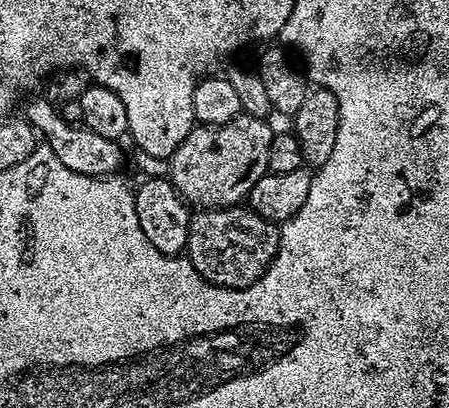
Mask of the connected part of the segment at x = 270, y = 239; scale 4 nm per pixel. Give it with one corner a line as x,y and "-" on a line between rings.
249,206
208,207
196,210
191,216
185,255
191,260
193,269
197,269
199,276
207,283
232,289
250,289
269,269
278,248
279,227
265,217
259,216

